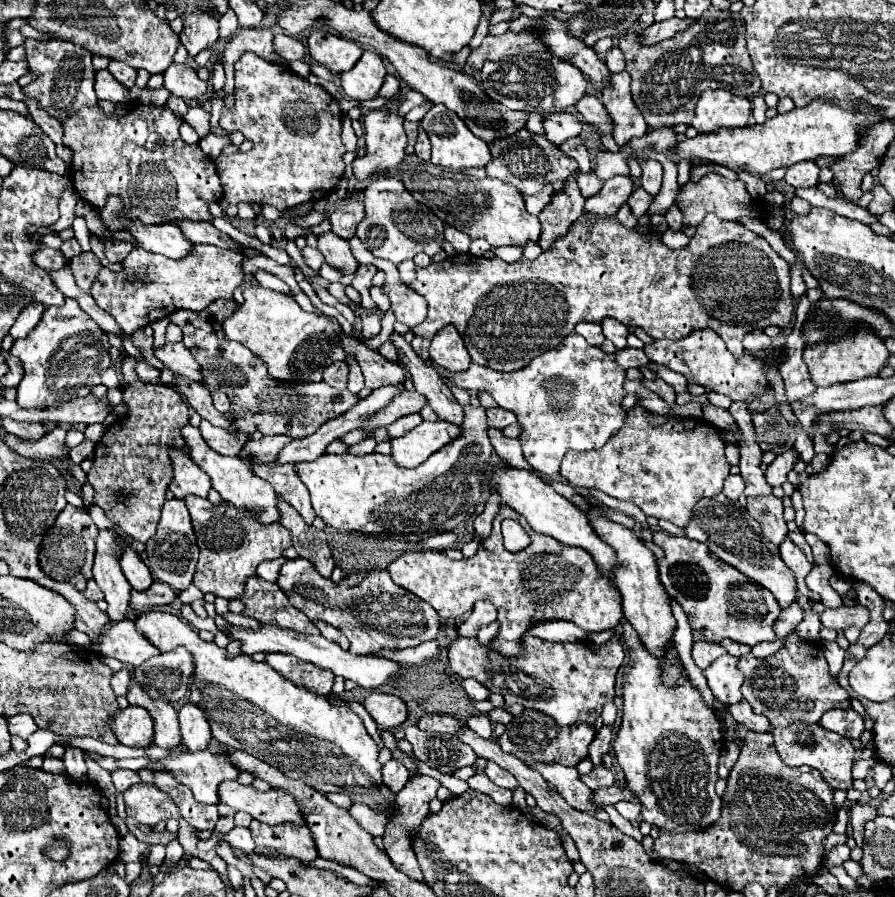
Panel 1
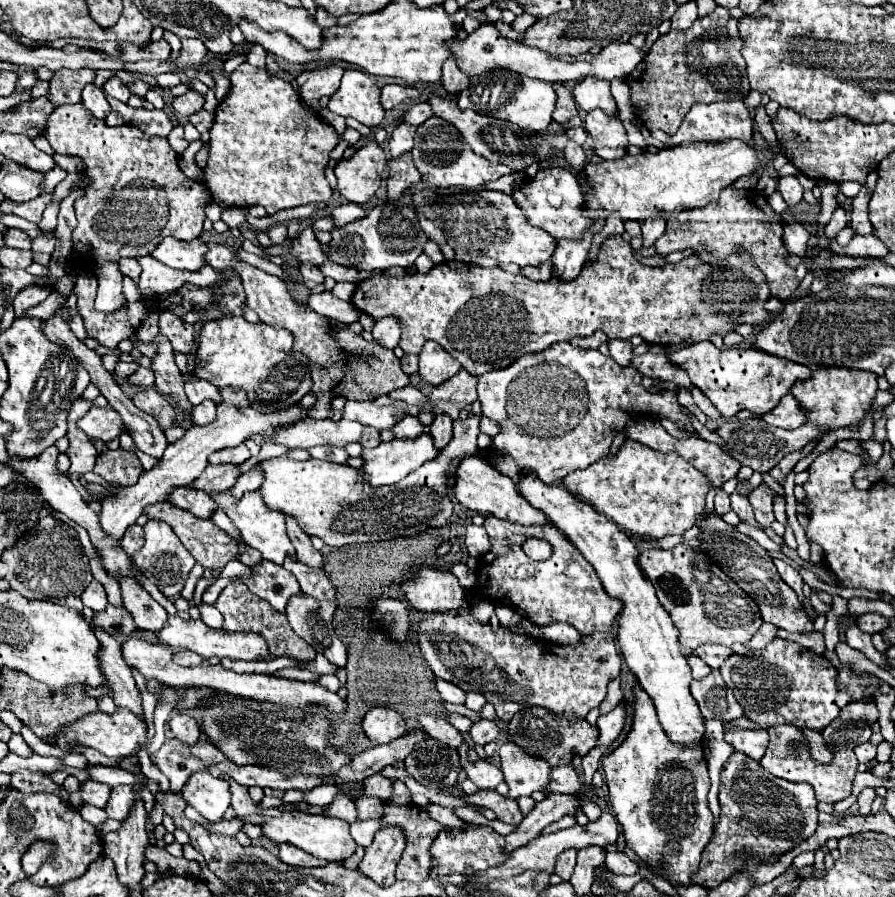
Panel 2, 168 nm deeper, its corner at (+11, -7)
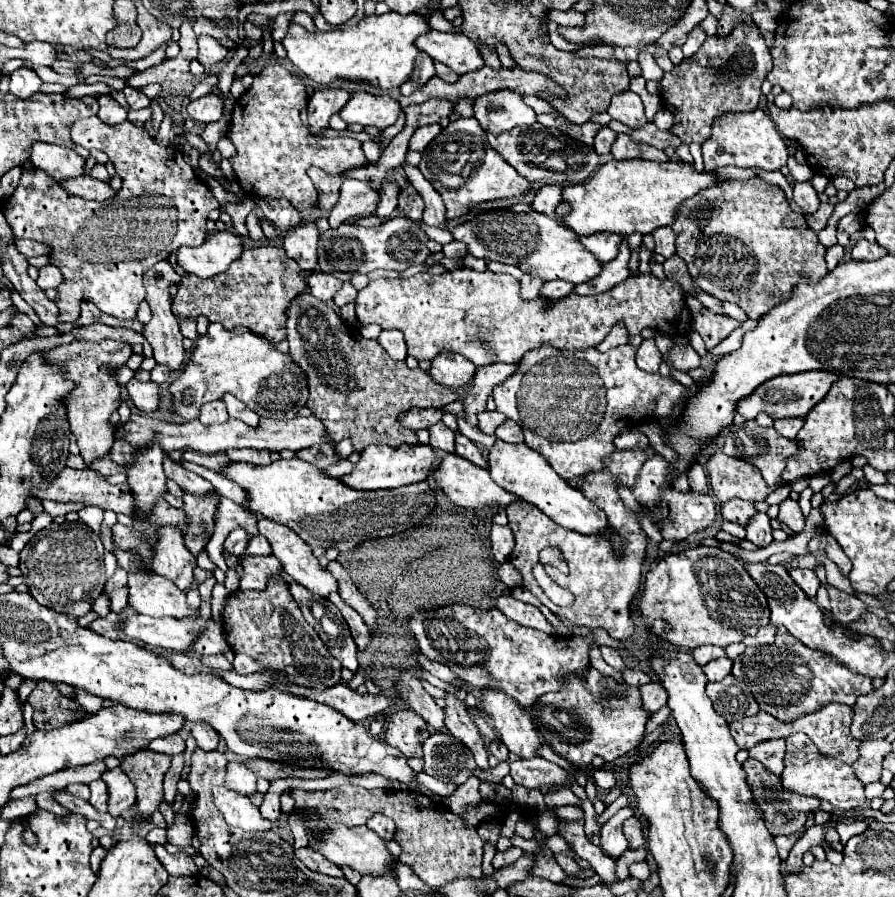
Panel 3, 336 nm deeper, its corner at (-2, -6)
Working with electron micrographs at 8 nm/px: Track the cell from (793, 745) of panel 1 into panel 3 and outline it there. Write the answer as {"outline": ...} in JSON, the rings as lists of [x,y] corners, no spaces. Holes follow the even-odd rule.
{"outline":[[[803,733],[787,737],[787,755],[785,755],[785,771],[781,777],[781,785],[787,791],[795,791],[797,795],[825,799],[839,809],[859,809],[865,803],[863,783],[855,777],[851,765],[821,755],[815,743]]]}

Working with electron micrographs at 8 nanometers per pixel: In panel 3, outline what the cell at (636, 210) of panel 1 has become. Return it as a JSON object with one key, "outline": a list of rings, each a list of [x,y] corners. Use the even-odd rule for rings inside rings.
{"outline":[[[623,239],[621,247],[619,247],[619,255],[613,261],[605,263],[603,271],[597,277],[593,277],[591,281],[587,281],[583,285],[575,285],[573,293],[575,295],[599,295],[599,293],[609,291],[611,287],[623,283],[629,277],[629,267],[627,267],[629,257],[631,257],[631,251],[627,247],[627,241]]]}

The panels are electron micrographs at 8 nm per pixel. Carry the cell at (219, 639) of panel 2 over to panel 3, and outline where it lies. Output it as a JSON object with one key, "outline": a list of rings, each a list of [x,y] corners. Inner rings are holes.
{"outline":[[[201,602],[198,619],[153,619],[147,615],[133,615],[121,623],[121,631],[131,641],[141,641],[165,651],[189,651],[193,639],[205,629],[205,621],[211,617],[210,602]]]}

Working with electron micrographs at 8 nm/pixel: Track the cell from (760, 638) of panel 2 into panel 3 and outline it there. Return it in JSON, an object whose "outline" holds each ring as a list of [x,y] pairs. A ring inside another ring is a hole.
{"outline":[[[767,625],[767,627],[761,627],[757,635],[753,635],[753,637],[745,637],[743,643],[745,643],[745,645],[763,645],[763,643],[773,643],[775,633],[777,633],[777,629],[775,629],[773,625]]]}

